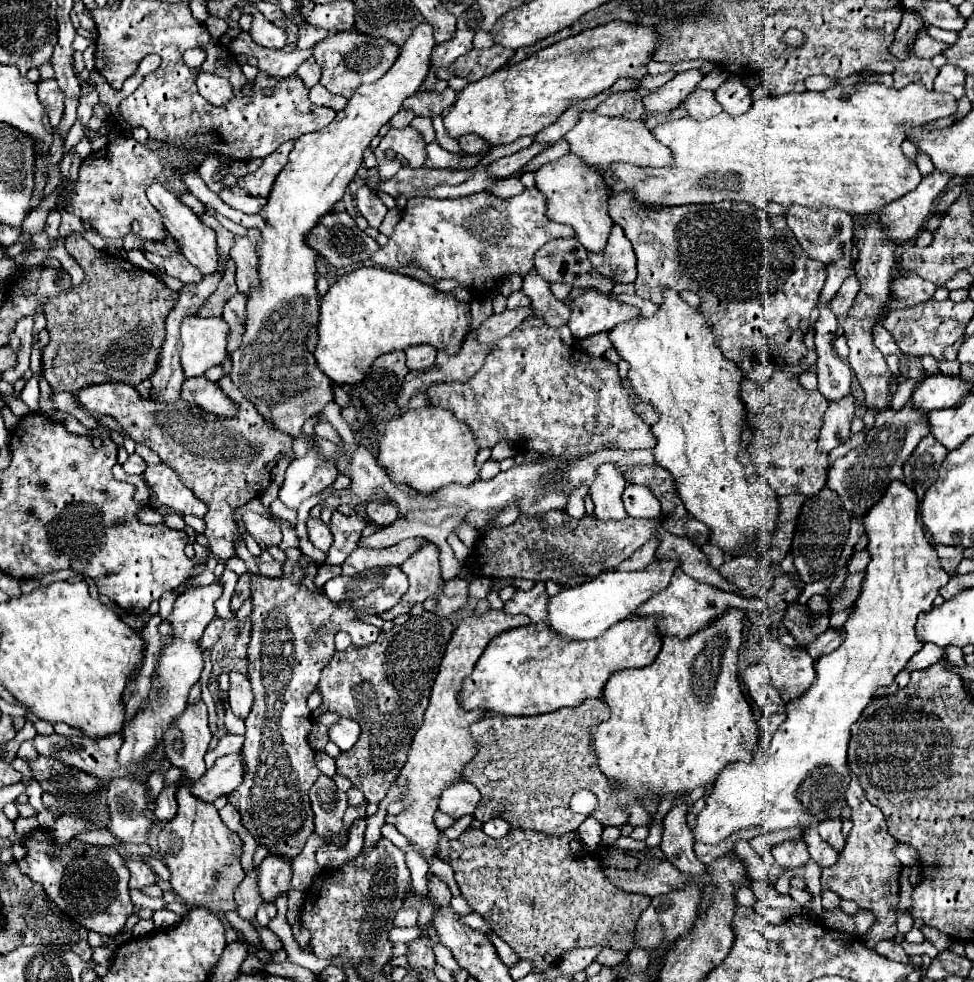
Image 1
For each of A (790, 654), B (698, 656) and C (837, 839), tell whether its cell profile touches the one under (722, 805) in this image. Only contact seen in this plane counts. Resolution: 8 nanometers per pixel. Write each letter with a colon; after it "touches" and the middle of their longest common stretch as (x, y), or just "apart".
A: touches (810, 686)
B: touches (734, 762)
C: touches (826, 820)

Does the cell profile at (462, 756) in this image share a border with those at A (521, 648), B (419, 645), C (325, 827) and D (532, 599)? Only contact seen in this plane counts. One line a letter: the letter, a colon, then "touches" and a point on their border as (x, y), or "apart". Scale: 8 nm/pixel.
A: touches (475, 665)
B: touches (427, 705)
C: apart
D: touches (518, 613)

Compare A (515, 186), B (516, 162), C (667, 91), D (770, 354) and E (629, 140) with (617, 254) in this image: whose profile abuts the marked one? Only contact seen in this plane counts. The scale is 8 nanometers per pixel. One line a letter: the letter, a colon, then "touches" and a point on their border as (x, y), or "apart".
A: apart
B: apart
C: apart
D: touches (632, 248)
E: apart

